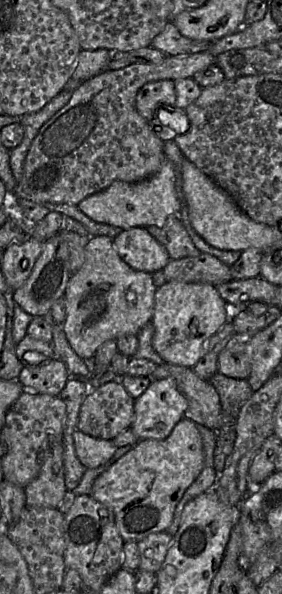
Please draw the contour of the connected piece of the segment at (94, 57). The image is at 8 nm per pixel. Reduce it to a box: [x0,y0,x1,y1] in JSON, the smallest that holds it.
[63,50,113,90]

